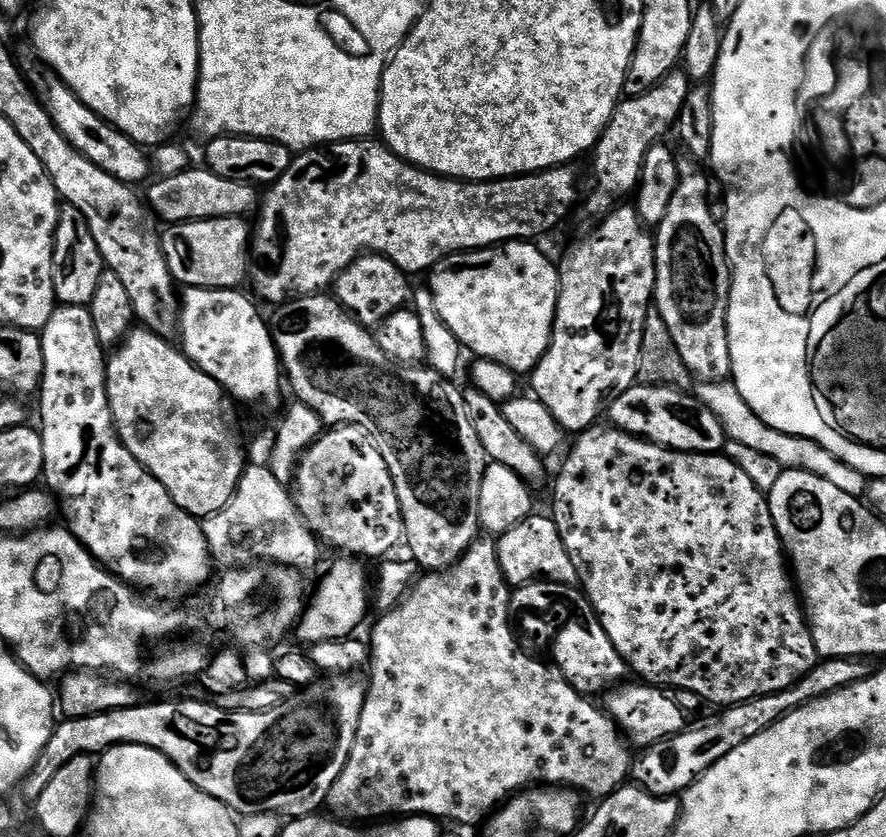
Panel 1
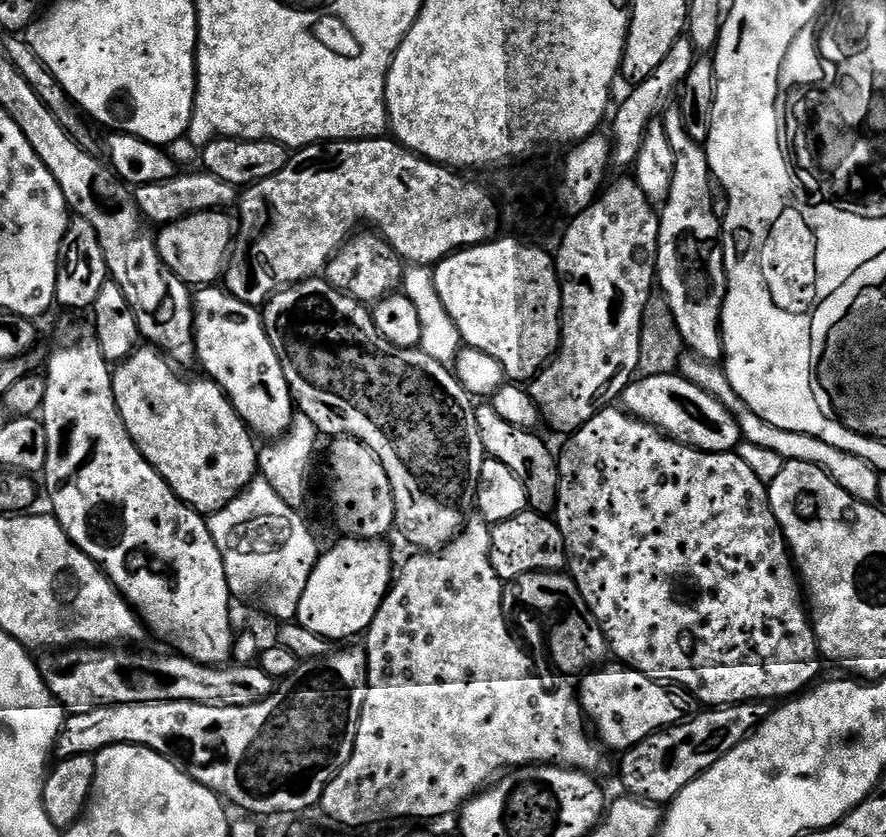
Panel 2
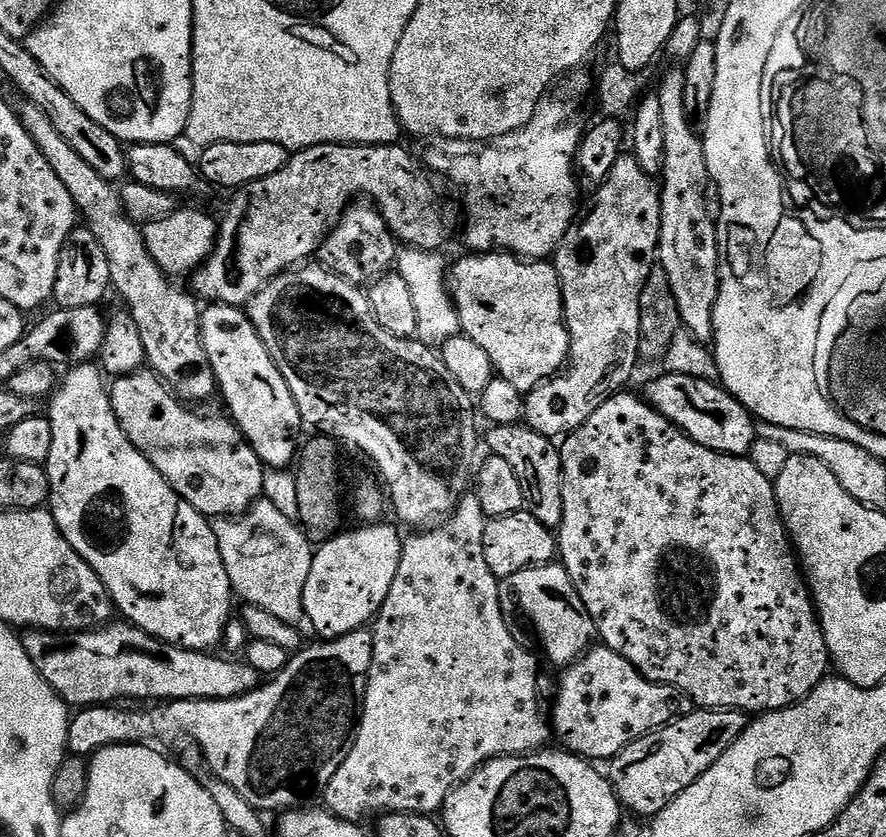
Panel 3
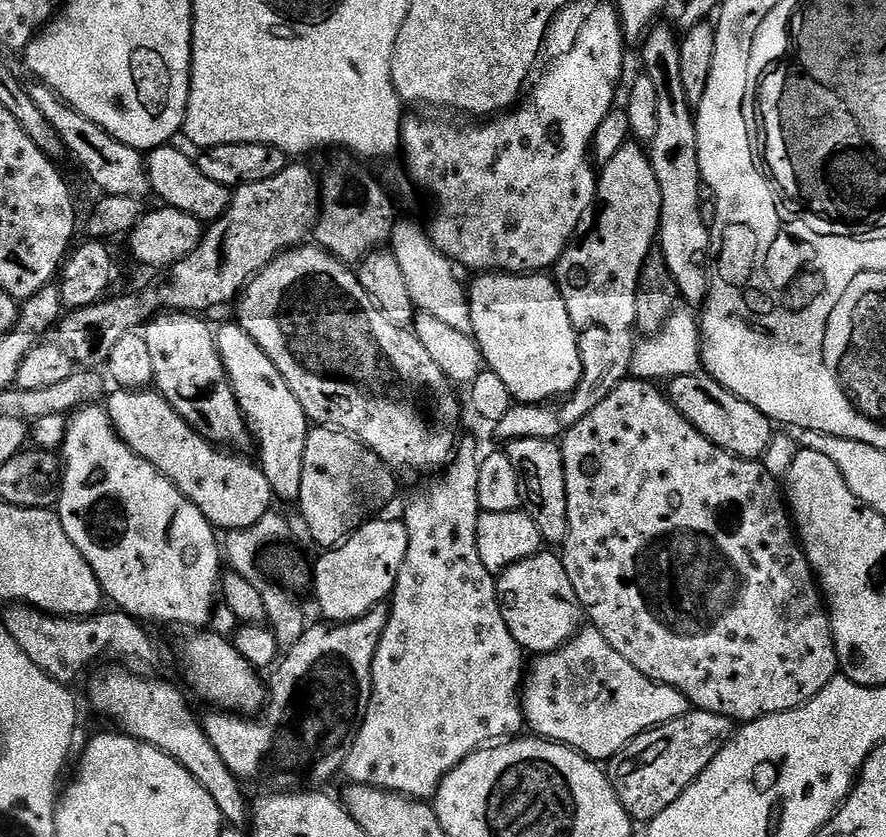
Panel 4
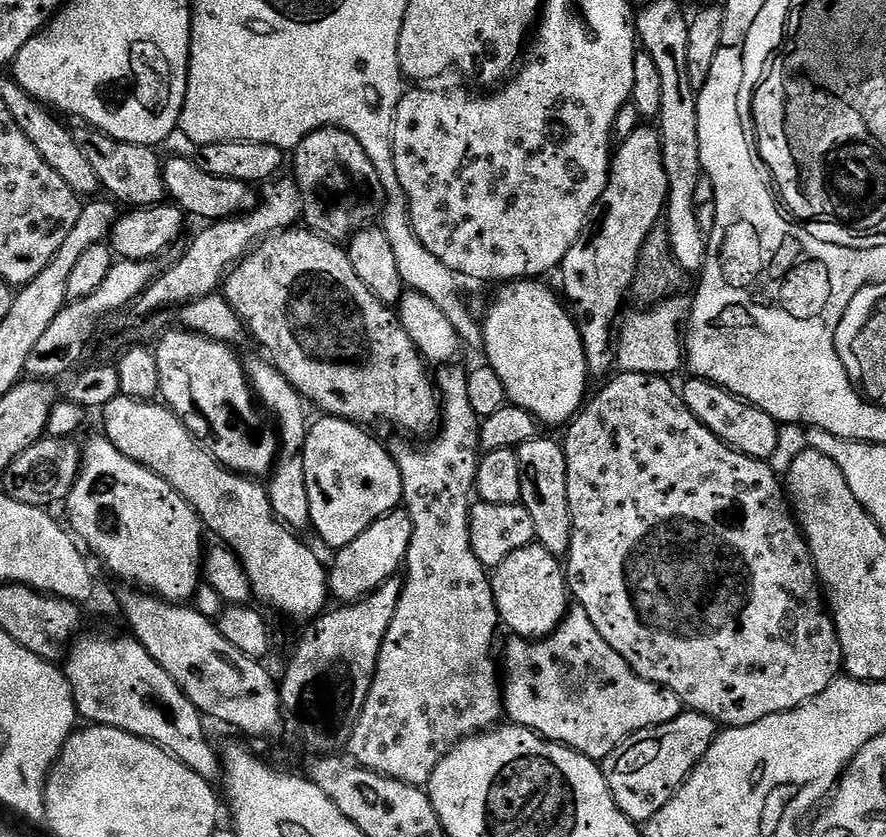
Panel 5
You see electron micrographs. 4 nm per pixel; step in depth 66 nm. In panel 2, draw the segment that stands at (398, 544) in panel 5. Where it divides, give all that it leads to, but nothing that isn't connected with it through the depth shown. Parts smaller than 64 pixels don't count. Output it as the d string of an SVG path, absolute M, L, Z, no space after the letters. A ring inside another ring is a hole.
M345 537L340 539L341 541L334 545L329 551L328 549L321 555L320 560L316 563L314 573L310 576L310 581L306 584L306 590L303 591L302 601L299 603L299 608L296 611L296 622L300 624L304 629L311 630L314 634L318 634L329 642L335 642L335 640L344 640L340 642L348 642L348 640L358 634L363 635L368 628L372 625L374 620L374 614L381 608L382 602L385 600L385 595L391 588L391 583L394 579L394 564L392 568L392 554L387 543L383 541L359 541L352 537Z

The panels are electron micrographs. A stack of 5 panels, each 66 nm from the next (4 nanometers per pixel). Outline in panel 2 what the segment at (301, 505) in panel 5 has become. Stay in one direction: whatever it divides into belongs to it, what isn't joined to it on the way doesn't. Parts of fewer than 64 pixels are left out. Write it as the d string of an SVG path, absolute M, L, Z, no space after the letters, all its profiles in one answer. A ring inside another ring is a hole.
M204 286L195 293L194 311L196 314L196 360L208 371L205 372L207 379L213 380L226 393L234 410L257 437L283 437L292 425L294 401L290 386L286 382L286 374L282 370L282 362L278 362L278 354L274 346L270 346L270 338L264 329L261 309L234 298L223 287Z

